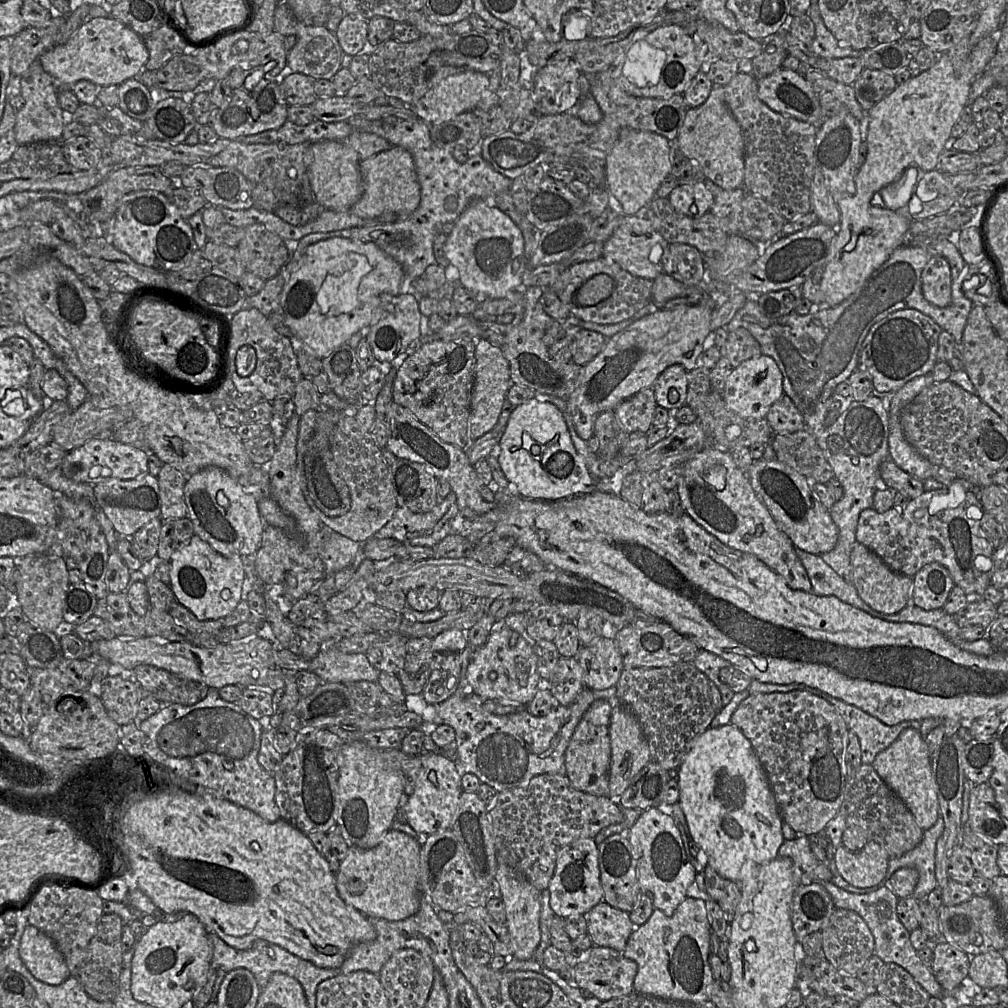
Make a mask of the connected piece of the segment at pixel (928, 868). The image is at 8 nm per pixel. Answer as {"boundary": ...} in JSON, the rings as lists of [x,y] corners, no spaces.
{"boundary":[[[940,816],[940,817],[938,818],[938,820],[936,821],[936,823],[935,823],[931,828],[929,828],[928,830],[924,830],[924,834],[923,834],[922,841],[921,841],[914,849],[912,849],[911,851],[905,853],[904,855],[902,855],[902,856],[900,856],[900,857],[894,857],[894,858],[890,857],[890,860],[889,860],[889,863],[888,863],[888,869],[887,869],[887,873],[886,873],[886,877],[885,877],[884,881],[881,883],[881,885],[868,888],[868,892],[871,892],[871,891],[875,890],[875,889],[877,889],[878,887],[880,887],[880,886],[882,886],[882,885],[887,885],[887,882],[888,882],[890,876],[891,876],[897,869],[902,868],[902,867],[907,867],[907,868],[915,868],[915,869],[918,870],[918,872],[919,872],[919,880],[918,880],[918,883],[917,883],[917,885],[916,885],[916,887],[915,887],[915,890],[914,890],[912,896],[913,896],[915,899],[917,899],[918,901],[925,899],[925,898],[929,895],[929,893],[930,893],[933,889],[935,889],[935,888],[937,887],[937,880],[936,880],[936,876],[935,876],[936,842],[937,842],[938,838],[941,836],[943,830],[944,830],[944,821],[943,821],[943,818]]]}

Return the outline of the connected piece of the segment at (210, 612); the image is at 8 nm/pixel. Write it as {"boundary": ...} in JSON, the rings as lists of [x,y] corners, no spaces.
{"boundary":[[[197,535],[180,546],[170,559],[170,588],[176,601],[198,620],[217,620],[235,610],[241,600],[245,570],[241,555],[223,556]]]}

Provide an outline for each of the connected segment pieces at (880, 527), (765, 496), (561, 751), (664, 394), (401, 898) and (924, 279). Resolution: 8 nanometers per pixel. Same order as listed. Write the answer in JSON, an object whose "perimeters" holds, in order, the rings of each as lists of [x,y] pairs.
{"perimeters":[[[[960,483],[943,488],[924,491],[911,499],[905,507],[892,507],[880,513],[874,507],[864,509],[859,515],[856,541],[873,551],[893,572],[913,576],[925,565],[938,562],[950,573],[954,584],[959,586],[970,598],[980,599],[991,583],[994,570],[994,548],[985,538],[980,520],[985,509],[976,495]]],[[[776,459],[754,460],[746,474],[754,492],[769,509],[779,527],[792,540],[795,549],[821,555],[835,547],[839,535],[838,528],[829,510],[813,492],[811,479]]],[[[469,644],[460,652],[459,686],[448,699],[430,704],[422,694],[406,694],[406,708],[422,717],[427,730],[432,725],[450,725],[456,734],[457,759],[454,763],[458,772],[461,776],[464,773],[476,775],[481,783],[489,785],[497,793],[523,787],[541,774],[566,775],[565,752],[575,728],[594,701],[603,699],[610,702],[610,694],[585,687],[573,703],[567,706],[555,703],[550,712],[542,717],[536,717],[526,709],[495,715],[483,709],[484,699],[474,693],[466,679],[473,653]]],[[[679,364],[667,367],[656,378],[652,388],[659,406],[670,410],[686,405],[688,391],[686,369]]],[[[393,829],[388,830],[374,848],[349,846],[345,859],[335,873],[340,898],[367,917],[399,921],[414,915],[420,905],[421,847],[417,839]]],[[[932,256],[921,275],[921,289],[924,298],[931,304],[944,308],[951,303],[951,268],[941,256]]]]}

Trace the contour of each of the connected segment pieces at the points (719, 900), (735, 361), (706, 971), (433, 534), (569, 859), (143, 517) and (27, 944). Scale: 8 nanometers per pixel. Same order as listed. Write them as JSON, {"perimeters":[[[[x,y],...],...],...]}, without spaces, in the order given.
{"perimeters":[[[[710,865],[704,869],[704,884],[709,898],[719,905],[725,920],[730,924],[741,898],[740,885],[723,878]]],[[[743,328],[729,332],[726,342],[720,348],[720,353],[721,357],[727,359],[733,368],[762,354],[759,343]]],[[[686,897],[671,916],[666,916],[654,908],[648,921],[634,928],[622,952],[626,958],[635,961],[638,965],[633,982],[634,992],[695,1006],[705,1002],[709,999],[708,987],[714,981],[709,964],[709,945],[710,920],[703,900]]],[[[451,491],[430,511],[415,513],[398,506],[393,517],[373,537],[393,538],[401,544],[435,547],[450,535],[450,523],[458,515],[456,494]]],[[[594,838],[575,840],[558,853],[554,875],[548,889],[551,908],[559,917],[586,914],[603,901],[598,855],[598,845]]],[[[146,473],[129,480],[108,480],[93,486],[96,505],[102,508],[118,535],[132,537],[151,520],[160,518],[161,497],[157,477]]],[[[28,924],[21,936],[19,955],[30,973],[48,985],[59,985],[71,972],[54,941]]]]}

